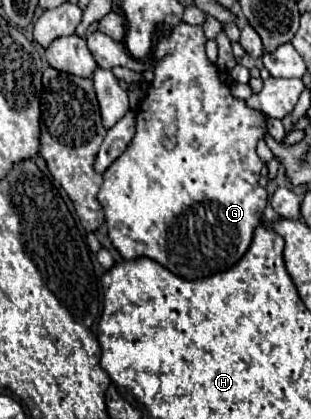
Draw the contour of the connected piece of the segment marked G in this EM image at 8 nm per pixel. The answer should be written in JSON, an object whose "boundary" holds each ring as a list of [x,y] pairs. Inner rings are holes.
{"boundary":[[[180,23],[176,29],[172,29],[172,33],[168,37],[162,37],[158,41],[154,57],[156,59],[160,57],[160,61],[154,67],[154,83],[150,85],[148,95],[136,115],[136,135],[132,139],[132,145],[104,171],[104,183],[98,191],[98,201],[106,213],[108,237],[112,241],[112,245],[118,249],[118,253],[128,261],[138,259],[138,257],[154,259],[156,263],[160,263],[174,275],[188,279],[188,281],[204,279],[204,277],[210,277],[210,275],[216,275],[216,273],[222,273],[222,271],[228,271],[230,267],[234,267],[250,249],[254,229],[262,223],[262,211],[266,207],[266,189],[258,185],[260,169],[264,167],[264,163],[256,155],[256,143],[264,137],[264,115],[246,107],[244,101],[234,99],[230,95],[230,89],[218,81],[218,69],[208,61],[204,49],[206,49],[206,37],[204,37],[204,31],[200,25]]]}

